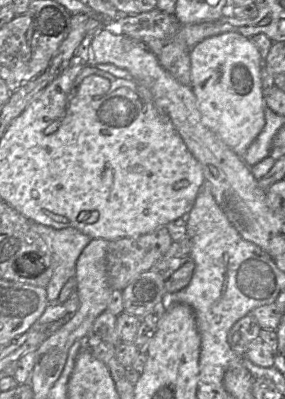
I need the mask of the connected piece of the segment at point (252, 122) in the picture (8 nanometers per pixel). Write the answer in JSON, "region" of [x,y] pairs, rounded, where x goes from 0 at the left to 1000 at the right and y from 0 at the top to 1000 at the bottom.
{"region":[[[832,80],[740,90],[667,123],[667,165],[709,311],[849,393],[930,316],[919,145],[898,113]]]}

